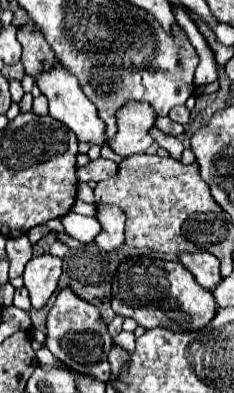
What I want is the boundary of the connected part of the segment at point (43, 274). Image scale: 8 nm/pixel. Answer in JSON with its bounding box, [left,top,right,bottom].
[23,253,63,309]

